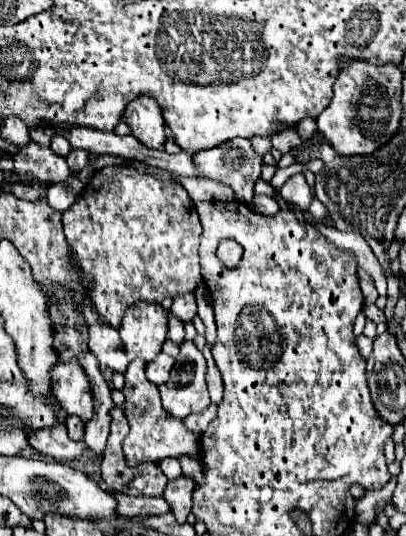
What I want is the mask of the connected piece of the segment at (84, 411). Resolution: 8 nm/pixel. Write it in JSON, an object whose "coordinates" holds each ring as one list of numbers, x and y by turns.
{"coordinates":[[56,363,52,369,54,395,68,415,78,415,84,423,92,419,92,391,80,363]]}

